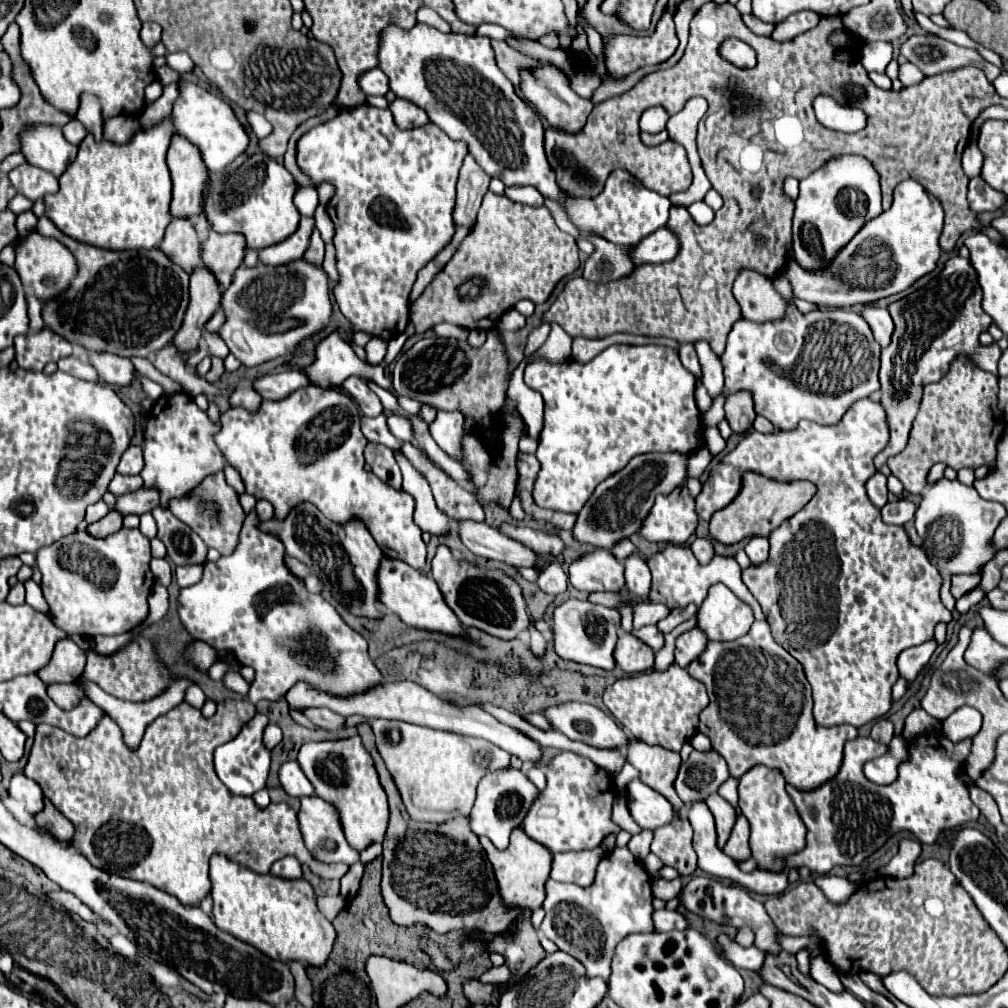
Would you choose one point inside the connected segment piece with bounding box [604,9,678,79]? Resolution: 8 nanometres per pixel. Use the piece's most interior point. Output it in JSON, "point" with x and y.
{"point":[623,54]}

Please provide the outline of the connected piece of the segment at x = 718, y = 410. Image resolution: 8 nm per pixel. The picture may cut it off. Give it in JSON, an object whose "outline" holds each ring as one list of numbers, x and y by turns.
{"outline":[[724,391,722,395,713,399,711,408,704,412,704,423,707,427,717,426,718,423,724,419,724,403,727,395,728,394]]}

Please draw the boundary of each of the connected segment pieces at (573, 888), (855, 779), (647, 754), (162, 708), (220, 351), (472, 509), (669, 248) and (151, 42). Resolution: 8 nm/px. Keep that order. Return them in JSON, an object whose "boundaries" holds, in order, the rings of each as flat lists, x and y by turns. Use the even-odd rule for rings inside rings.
{"boundaries":[[[614,847,608,857,598,863,596,879,588,887,548,879,542,907,546,911,546,917,540,925,542,933,554,941,558,949,580,959,588,977,608,979,616,943,630,933,654,931,650,875,642,861,636,859,626,847]],[[932,729,930,733,912,739,908,763,900,765,898,779,886,787,870,783,862,773,866,761,884,753,886,745,876,743,872,737,858,737,846,743,842,769,828,781,828,787,824,785,822,789,802,793,796,787,786,785,786,791,808,829,806,847,786,857,788,869,808,867,812,873,828,873,836,865,860,865,898,831,910,831,918,841,934,843,944,829,978,819,980,811,970,801,968,787,958,779,970,753,970,741,952,743,940,729]],[[636,739,630,741,626,755,628,755,628,761,640,771,642,783,662,793,674,805,674,811,680,813,684,803,674,791,674,777,678,775,678,769,680,769,680,755,666,751,662,747,646,745]],[[84,681,82,683,86,689,86,697,94,703,98,703,110,717,114,717,122,729,122,737,126,739,126,747,130,751,134,751,144,735,144,729,148,727,148,723,152,723,156,717,160,717,162,713,166,713,168,709,176,707,182,699,184,699,184,689,190,685,188,681,178,681,174,685,170,685,164,693,160,693,158,697,144,701,144,703,128,703,128,701,120,701,108,693,100,691,92,691,94,683,92,681]],[[204,333,202,337,204,337,204,341,208,343,208,349,210,349,210,355,212,355,212,357,226,359,226,355,228,355,228,347,226,347,224,341,218,337,218,333]],[[404,443,402,451,406,453,406,457,410,457,410,463,414,463,414,467,430,481,436,505,448,519,454,517,454,521,468,519,484,521,484,509,474,493,462,489,450,477,442,475,442,471,436,465,432,465,424,457,424,453,420,449,416,449,412,443]],[[666,227,654,231,650,237,644,237,638,245,630,247,630,259,634,265,658,265,664,261,672,261,678,253,678,239]],[[144,23,142,25,142,31,140,31,140,37,142,41,148,45,148,47,154,47,158,41,160,41,160,25,158,23]]]}

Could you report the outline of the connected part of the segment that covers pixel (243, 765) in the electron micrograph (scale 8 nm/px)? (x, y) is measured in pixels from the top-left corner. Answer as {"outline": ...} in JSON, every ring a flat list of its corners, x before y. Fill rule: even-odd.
{"outline":[[256,715,254,719,250,719,244,729,240,731,240,735,224,745,220,745,214,753,214,765,216,765,216,773,220,777,220,781,230,789,230,793,234,795,242,795,242,797,252,797,256,791,260,791,264,787,264,781,268,777,268,769,271,765,271,753,268,749,264,749,262,745,262,733,268,725,268,717,266,715]]}

